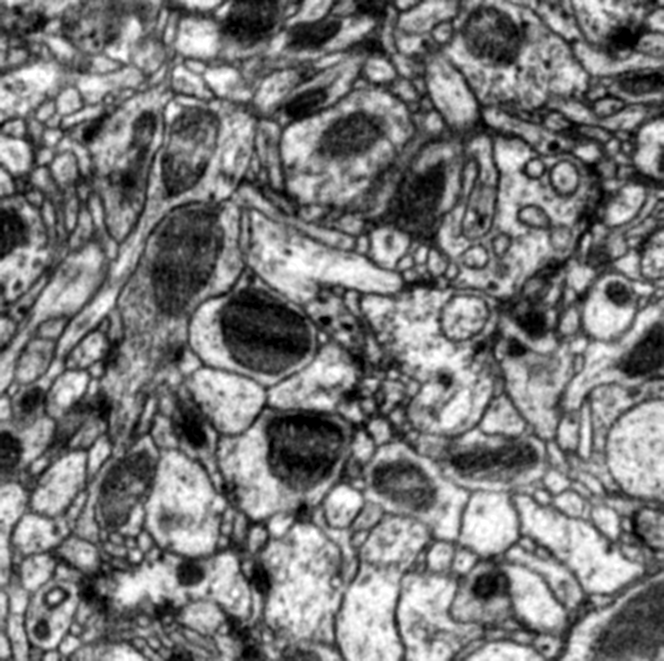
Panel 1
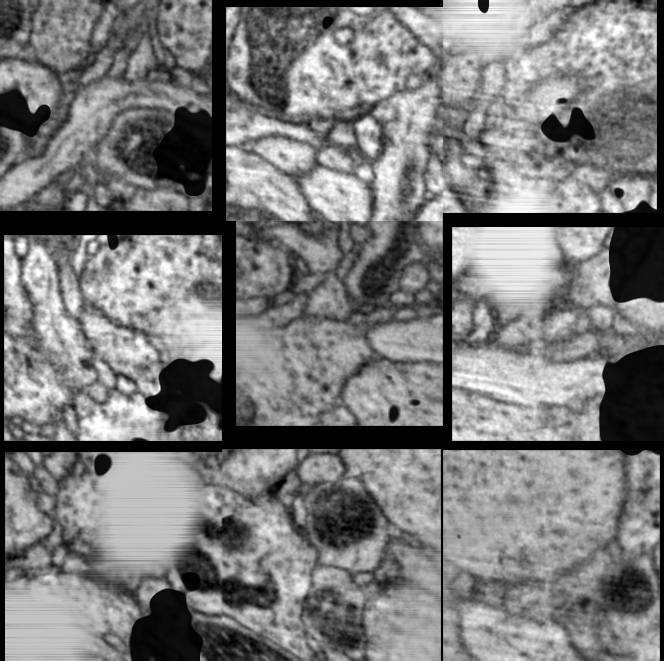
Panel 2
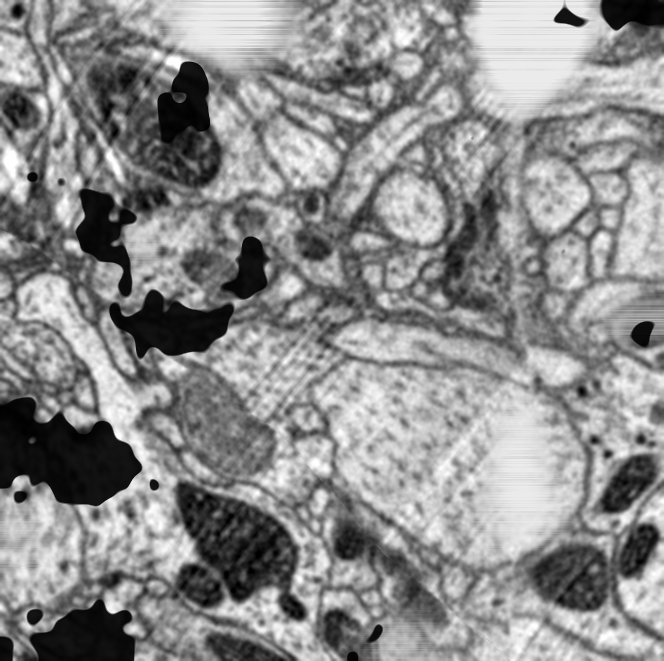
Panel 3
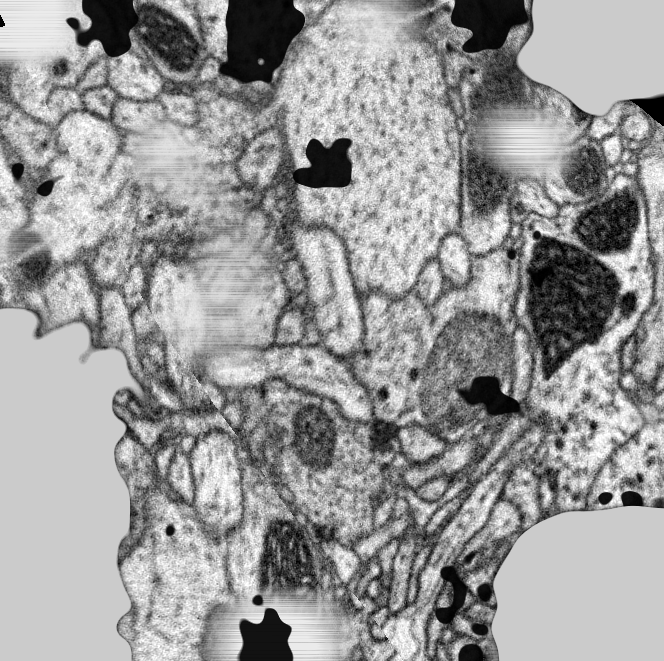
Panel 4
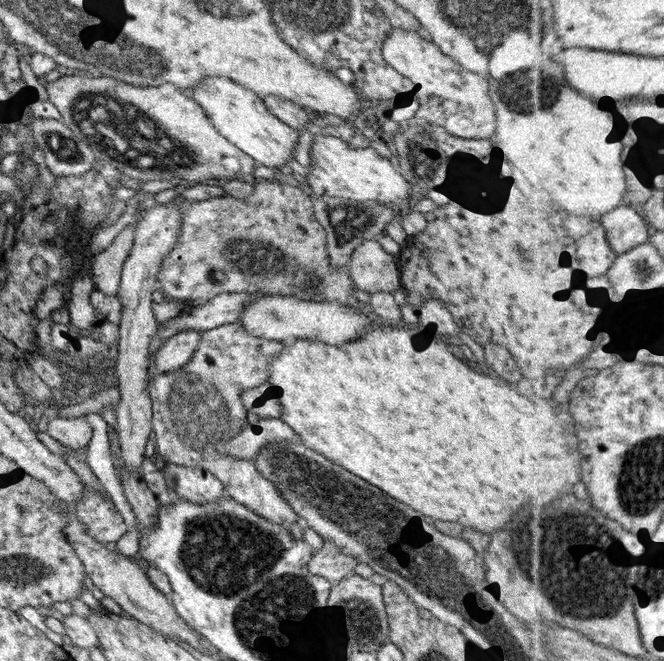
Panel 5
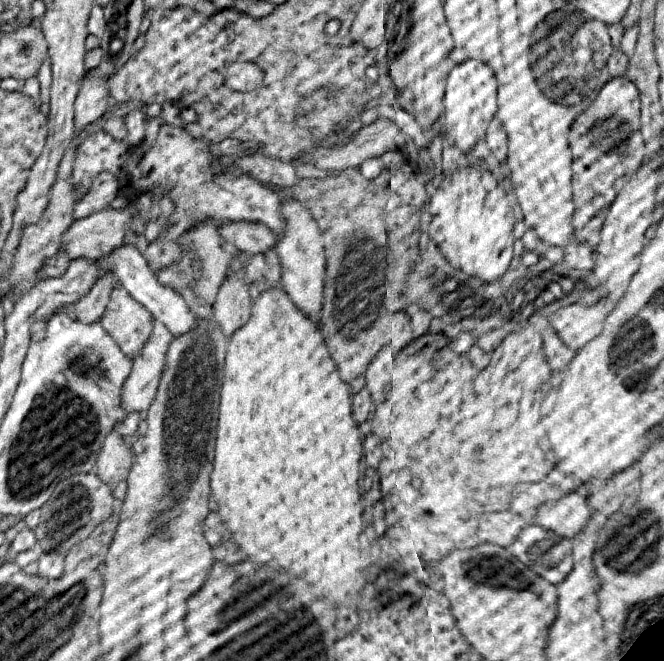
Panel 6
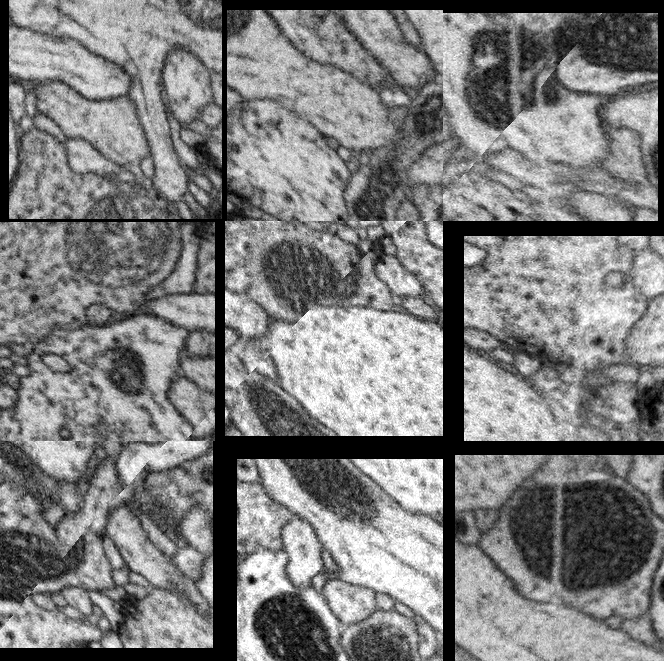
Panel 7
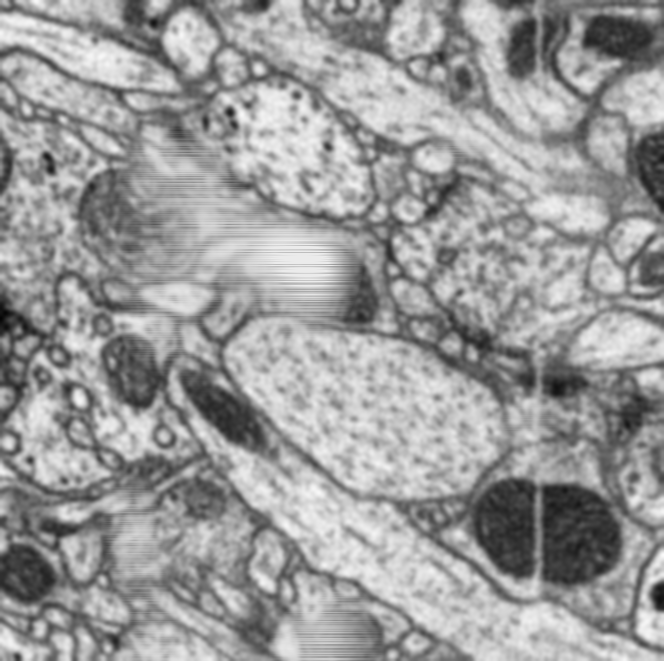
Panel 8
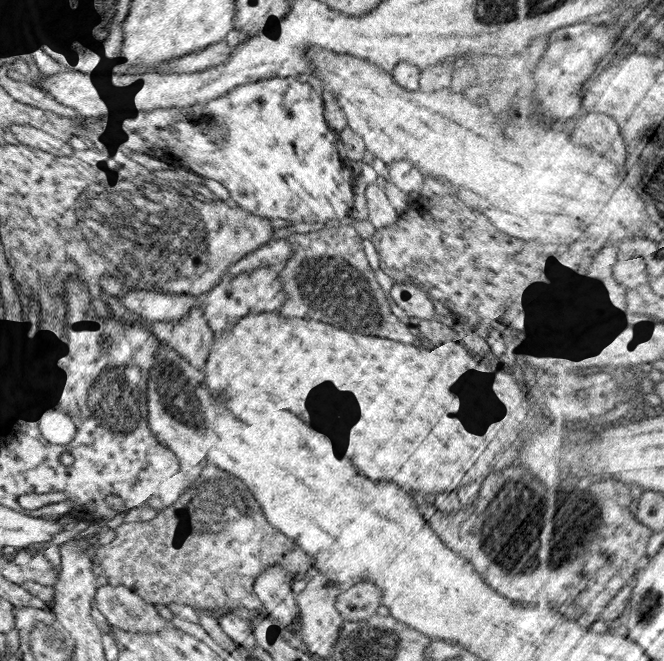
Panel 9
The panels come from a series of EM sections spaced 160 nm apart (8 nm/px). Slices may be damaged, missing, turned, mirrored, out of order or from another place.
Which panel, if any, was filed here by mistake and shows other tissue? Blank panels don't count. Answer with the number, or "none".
1

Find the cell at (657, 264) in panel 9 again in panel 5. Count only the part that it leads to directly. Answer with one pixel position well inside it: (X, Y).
(626, 230)

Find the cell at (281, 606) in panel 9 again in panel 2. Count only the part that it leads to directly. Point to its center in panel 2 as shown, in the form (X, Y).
(254, 398)

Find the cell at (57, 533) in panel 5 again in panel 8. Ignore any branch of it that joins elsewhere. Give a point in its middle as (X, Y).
(13, 571)

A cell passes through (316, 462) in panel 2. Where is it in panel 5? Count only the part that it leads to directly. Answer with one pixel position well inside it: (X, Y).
(249, 440)

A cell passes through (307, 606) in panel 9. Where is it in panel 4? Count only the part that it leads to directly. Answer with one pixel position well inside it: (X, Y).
(531, 196)

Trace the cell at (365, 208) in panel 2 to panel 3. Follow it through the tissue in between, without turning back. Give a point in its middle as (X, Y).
(304, 162)

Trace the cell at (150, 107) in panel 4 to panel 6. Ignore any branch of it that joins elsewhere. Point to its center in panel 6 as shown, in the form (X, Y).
(528, 498)

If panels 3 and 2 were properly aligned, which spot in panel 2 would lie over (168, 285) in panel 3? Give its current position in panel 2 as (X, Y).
(167, 305)

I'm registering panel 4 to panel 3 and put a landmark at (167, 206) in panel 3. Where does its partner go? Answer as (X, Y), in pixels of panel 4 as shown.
(307, 512)

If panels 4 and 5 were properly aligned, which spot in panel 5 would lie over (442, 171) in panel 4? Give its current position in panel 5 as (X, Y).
(394, 480)

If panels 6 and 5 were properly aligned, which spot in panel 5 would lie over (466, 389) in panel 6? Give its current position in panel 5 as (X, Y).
(462, 228)

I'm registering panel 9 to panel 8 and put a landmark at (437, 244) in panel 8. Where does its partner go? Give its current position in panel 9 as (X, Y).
(415, 252)

